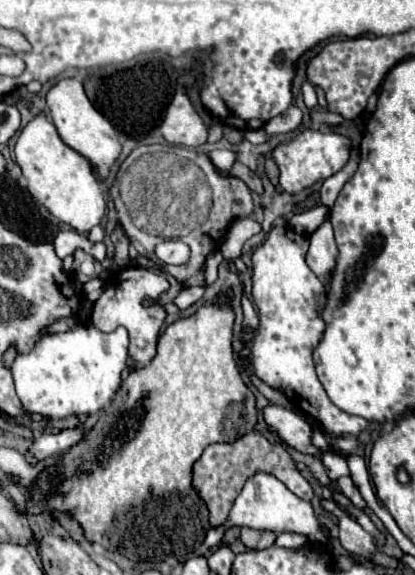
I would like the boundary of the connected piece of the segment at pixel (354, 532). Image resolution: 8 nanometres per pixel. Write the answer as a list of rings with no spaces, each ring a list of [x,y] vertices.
[[[322,498],[320,506],[332,514],[334,518],[338,518],[338,528],[340,528],[340,542],[348,552],[354,554],[362,554],[366,558],[370,558],[370,554],[376,550],[372,544],[372,536],[354,520],[350,518],[334,500]]]

